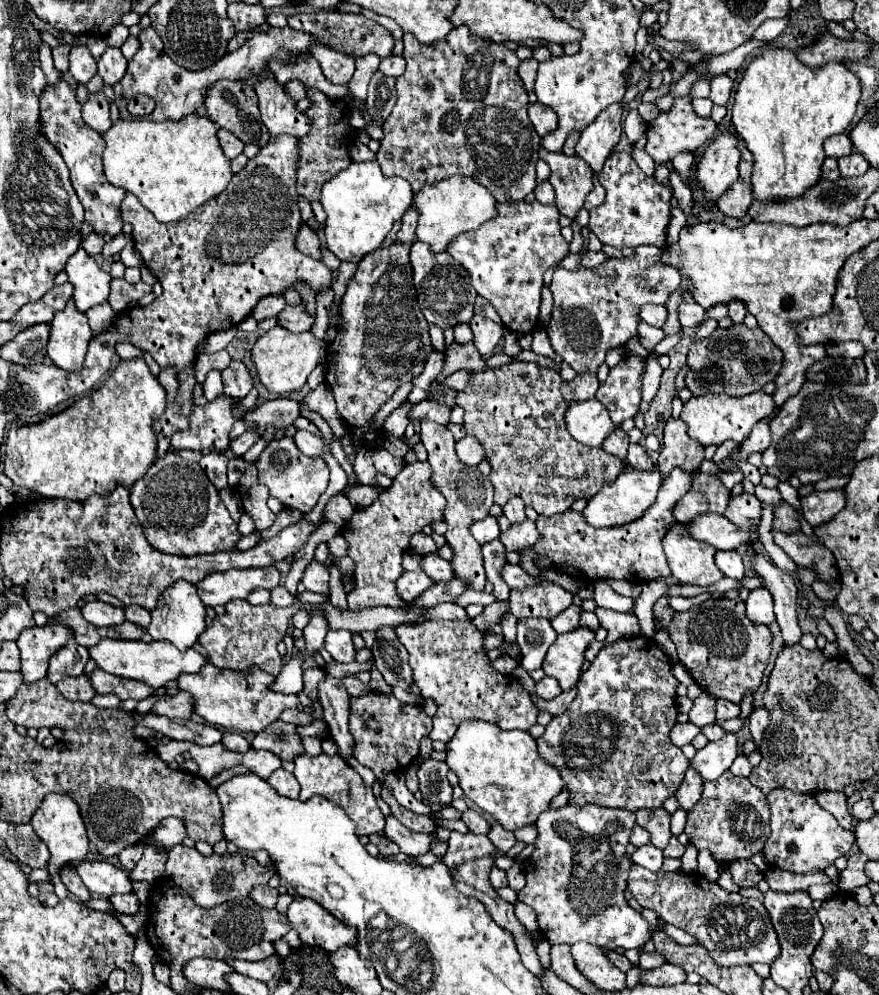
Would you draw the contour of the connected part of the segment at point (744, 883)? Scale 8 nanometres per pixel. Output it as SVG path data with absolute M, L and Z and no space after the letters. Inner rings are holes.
M749 859L733 861L729 865L729 871L739 887L757 887L757 883L763 879L763 873Z

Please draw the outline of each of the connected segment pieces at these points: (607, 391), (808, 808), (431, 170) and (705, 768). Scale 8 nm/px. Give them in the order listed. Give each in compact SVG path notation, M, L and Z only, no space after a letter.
M625 357L617 367L609 369L609 377L597 389L597 399L607 407L613 423L621 425L623 419L635 417L641 401L641 373L645 361L639 357Z
M773 789L767 795L771 809L771 837L767 839L763 853L769 865L791 873L817 873L835 863L837 857L849 853L855 843L855 833L843 829L837 819L817 805L813 795L791 793L787 789Z
M461 25L457 27L455 31L451 31L451 41L447 43L445 41L437 41L437 43L431 43L431 45L423 45L419 43L413 35L405 33L403 35L403 43L405 43L405 51L403 51L403 57L407 61L407 69L403 73L403 81L401 77L397 77L397 103L389 115L389 119L385 121L383 125L383 141L381 141L381 147L377 151L377 161L381 163L381 169L383 169L383 175L385 177L391 177L391 175L399 175L403 179L407 179L413 187L413 191L419 191L423 185L435 185L439 183L441 179L445 177L451 177L451 175L467 175L467 177L473 177L477 179L479 183L487 185L487 189L491 189L491 193L497 197L499 203L517 203L517 201L523 201L537 185L535 181L535 165L539 161L539 135L535 133L529 117L527 117L527 105L529 105L529 99L527 99L527 89L523 87L523 81L521 77L517 75L517 67L519 67L519 57L515 55L515 51L511 51L507 45L491 45L489 41L481 39L481 37L475 37L467 25Z
M725 733L719 741L709 741L691 759L691 767L701 775L703 781L715 781L723 771L727 771L737 757L737 737L735 733Z

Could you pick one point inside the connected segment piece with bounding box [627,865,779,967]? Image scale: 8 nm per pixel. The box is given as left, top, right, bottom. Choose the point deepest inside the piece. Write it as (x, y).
(736, 931)

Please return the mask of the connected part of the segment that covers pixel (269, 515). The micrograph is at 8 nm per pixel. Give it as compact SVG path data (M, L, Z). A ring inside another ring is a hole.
M249 465L245 469L245 475L241 477L237 491L241 493L241 503L243 503L245 513L255 521L255 529L263 531L271 527L275 521L275 513L267 507L269 491L265 485L259 485L255 465Z

